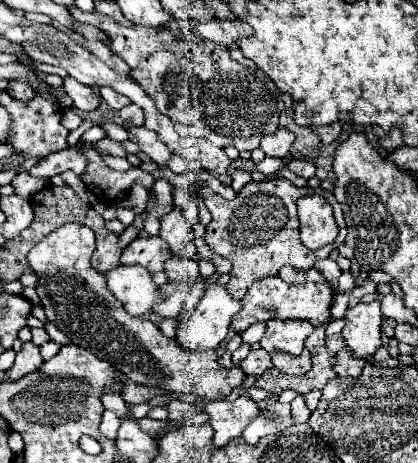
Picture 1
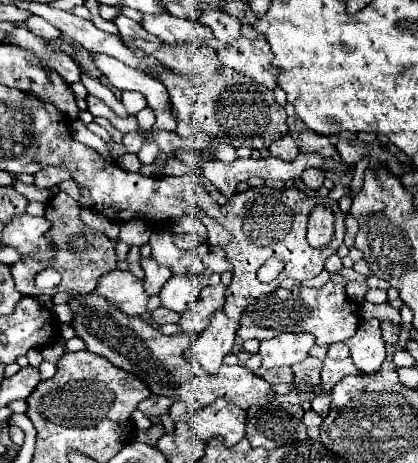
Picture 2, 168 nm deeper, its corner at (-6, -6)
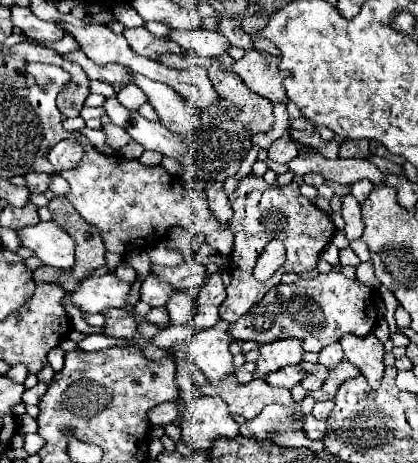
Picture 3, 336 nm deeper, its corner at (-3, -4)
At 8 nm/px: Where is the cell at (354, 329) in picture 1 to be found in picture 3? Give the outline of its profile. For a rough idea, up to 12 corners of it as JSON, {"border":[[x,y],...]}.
{"border":[[342,336],[344,358],[376,390],[384,346],[370,336]]}

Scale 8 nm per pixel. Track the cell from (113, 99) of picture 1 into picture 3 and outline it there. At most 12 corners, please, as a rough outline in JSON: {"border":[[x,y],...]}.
{"border":[[128,84],[118,92],[118,100],[128,110],[138,110],[148,96]]}

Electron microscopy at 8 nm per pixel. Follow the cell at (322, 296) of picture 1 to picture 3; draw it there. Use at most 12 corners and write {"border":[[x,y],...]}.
{"border":[[330,270],[278,284],[234,340],[320,352],[368,336],[376,290]]}

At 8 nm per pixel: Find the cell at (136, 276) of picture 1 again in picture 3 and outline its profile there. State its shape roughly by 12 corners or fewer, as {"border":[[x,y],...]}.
{"border":[[84,278],[68,298],[82,312],[124,308],[130,284]]}

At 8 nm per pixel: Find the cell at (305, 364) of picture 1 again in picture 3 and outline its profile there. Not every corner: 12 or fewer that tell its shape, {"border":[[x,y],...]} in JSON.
{"border":[[300,362],[308,376],[304,390],[320,390],[328,370],[322,364]]}

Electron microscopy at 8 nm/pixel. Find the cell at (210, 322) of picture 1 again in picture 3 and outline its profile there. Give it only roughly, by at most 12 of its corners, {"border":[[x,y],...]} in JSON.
{"border":[[228,322],[188,340],[188,360],[208,378],[234,374]]}

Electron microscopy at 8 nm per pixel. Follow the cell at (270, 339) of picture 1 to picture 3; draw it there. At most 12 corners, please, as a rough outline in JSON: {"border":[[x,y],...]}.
{"border":[[276,340],[260,348],[254,378],[298,364],[300,340]]}

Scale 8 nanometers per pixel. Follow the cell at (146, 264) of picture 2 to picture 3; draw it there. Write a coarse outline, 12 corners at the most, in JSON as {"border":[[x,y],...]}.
{"border":[[156,274],[142,282],[140,300],[166,306],[174,288]]}

